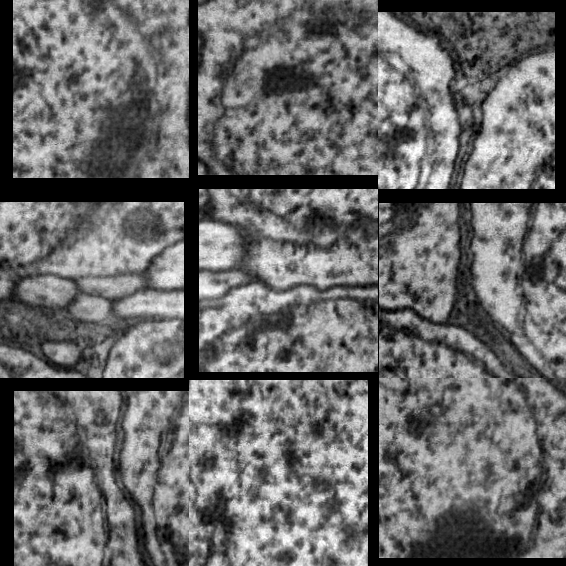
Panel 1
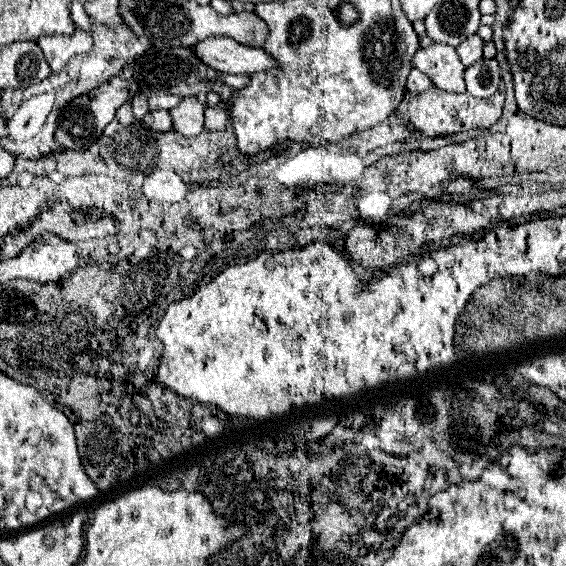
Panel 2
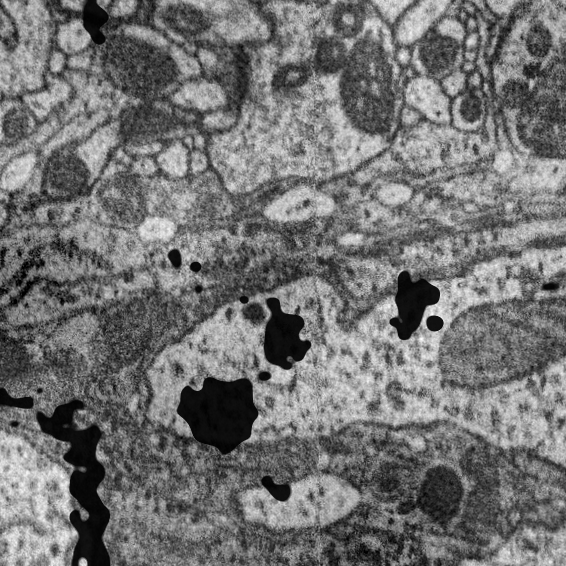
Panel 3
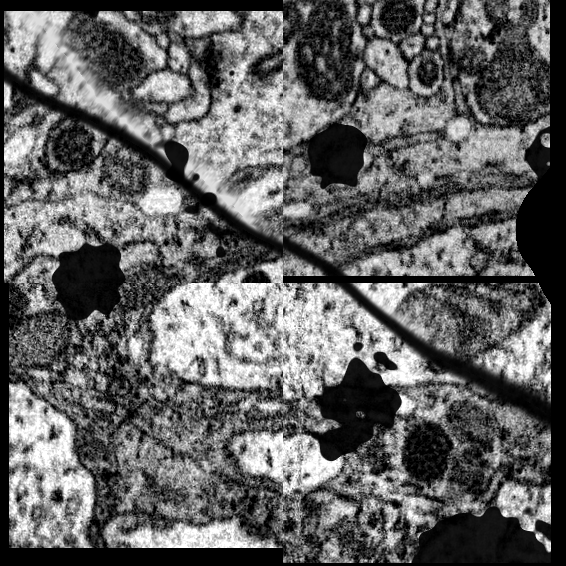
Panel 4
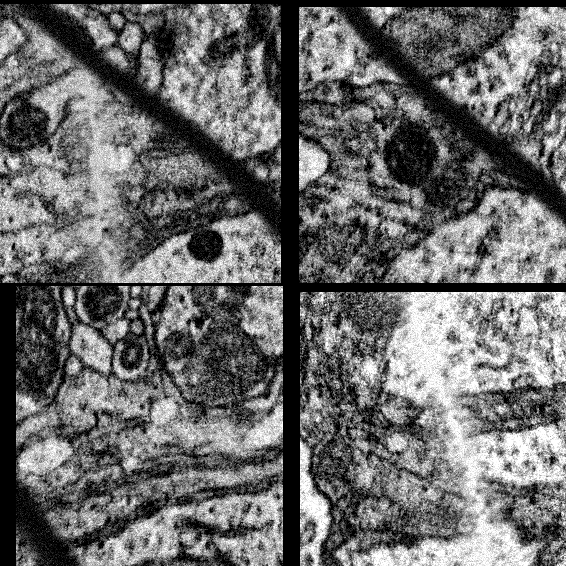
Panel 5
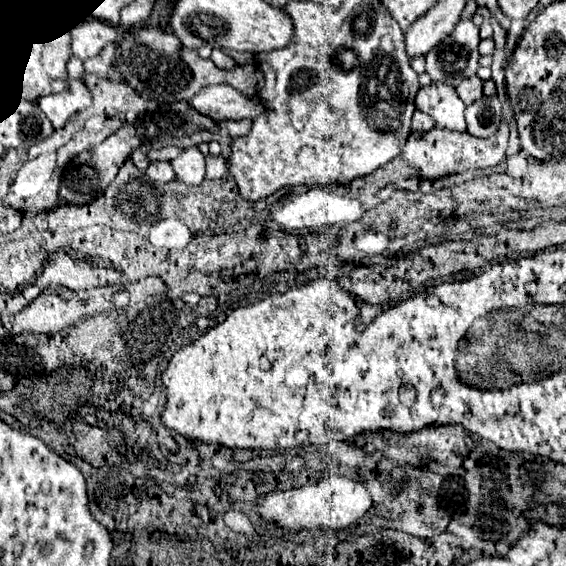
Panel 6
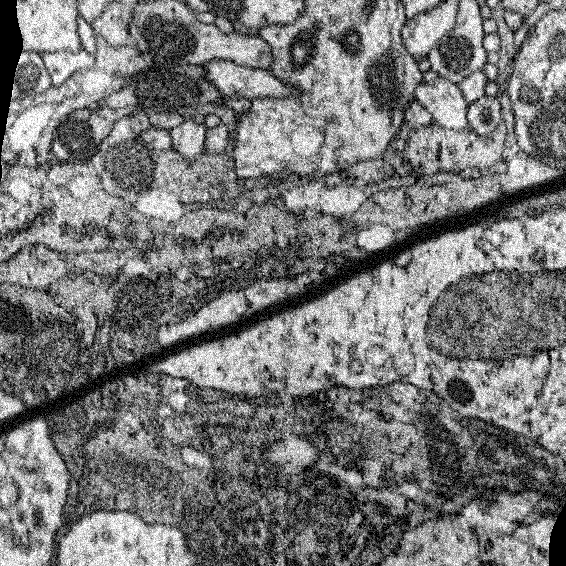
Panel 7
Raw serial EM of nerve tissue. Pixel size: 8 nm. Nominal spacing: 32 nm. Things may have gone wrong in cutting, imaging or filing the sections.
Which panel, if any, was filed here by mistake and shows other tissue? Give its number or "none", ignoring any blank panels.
1

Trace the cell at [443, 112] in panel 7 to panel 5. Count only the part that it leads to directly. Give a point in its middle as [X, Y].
[88, 344]

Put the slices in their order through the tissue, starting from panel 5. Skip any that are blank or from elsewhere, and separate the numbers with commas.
5, 4, 3, 6, 2, 7

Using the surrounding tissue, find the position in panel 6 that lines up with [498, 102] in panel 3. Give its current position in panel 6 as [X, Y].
[511, 106]

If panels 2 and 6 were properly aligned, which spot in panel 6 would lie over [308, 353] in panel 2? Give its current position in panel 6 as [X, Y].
[314, 385]

